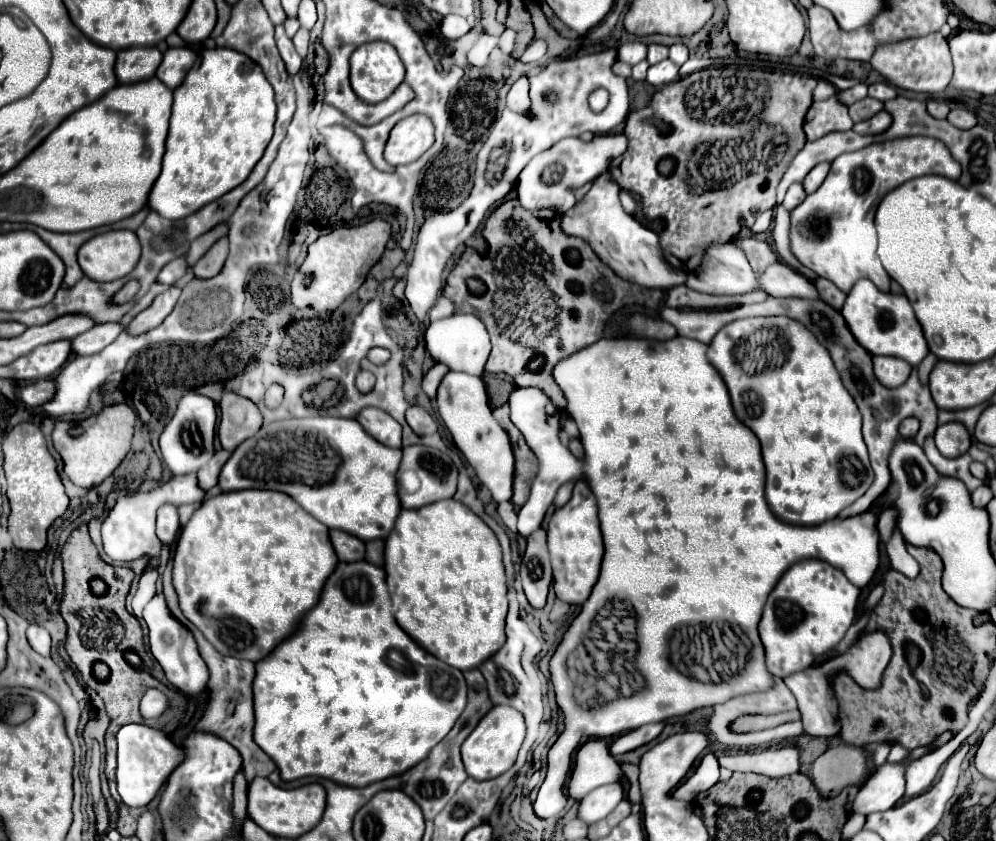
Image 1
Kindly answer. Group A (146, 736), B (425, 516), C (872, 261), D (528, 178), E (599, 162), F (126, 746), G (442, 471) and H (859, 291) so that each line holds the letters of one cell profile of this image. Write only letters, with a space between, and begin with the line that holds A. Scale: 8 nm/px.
A F
B
C
D E
G
H

